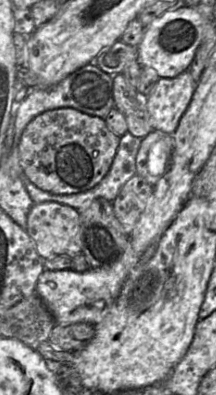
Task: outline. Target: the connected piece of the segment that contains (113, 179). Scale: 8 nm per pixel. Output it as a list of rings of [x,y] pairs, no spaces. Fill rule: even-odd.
[[[129,131],[122,135],[118,150],[108,173],[96,186],[87,191],[57,195],[39,189],[24,173],[21,175],[21,180],[34,204],[52,201],[79,209],[84,205],[88,205],[96,198],[104,198],[112,202],[124,184],[136,175],[136,156],[141,141],[142,139],[135,137]]]

